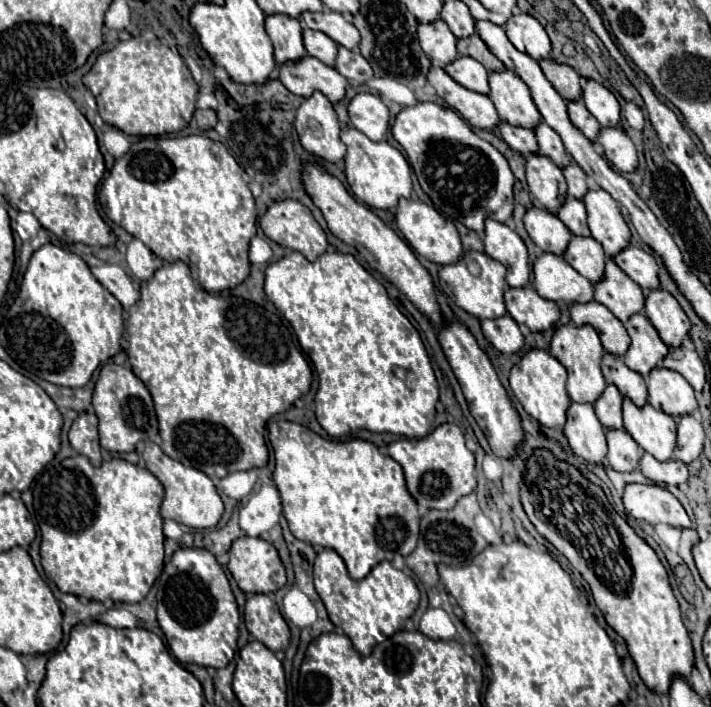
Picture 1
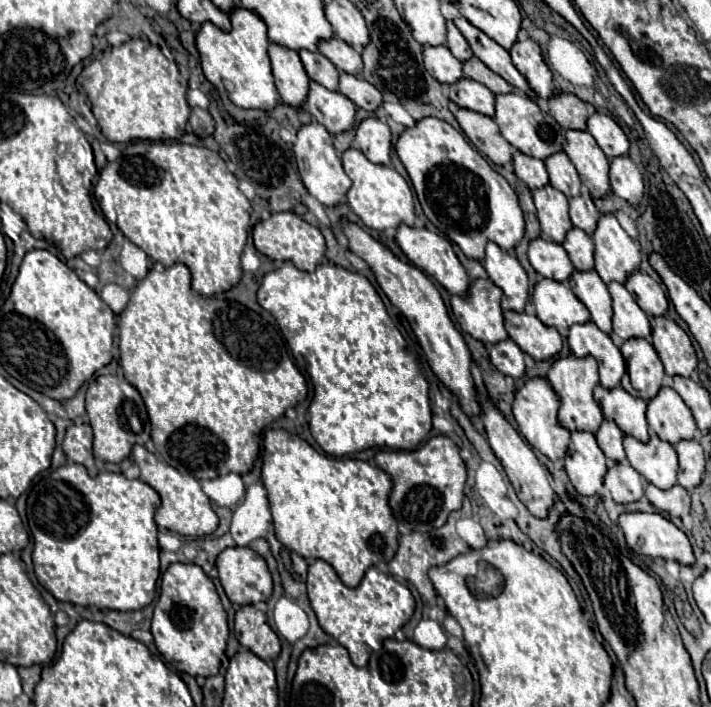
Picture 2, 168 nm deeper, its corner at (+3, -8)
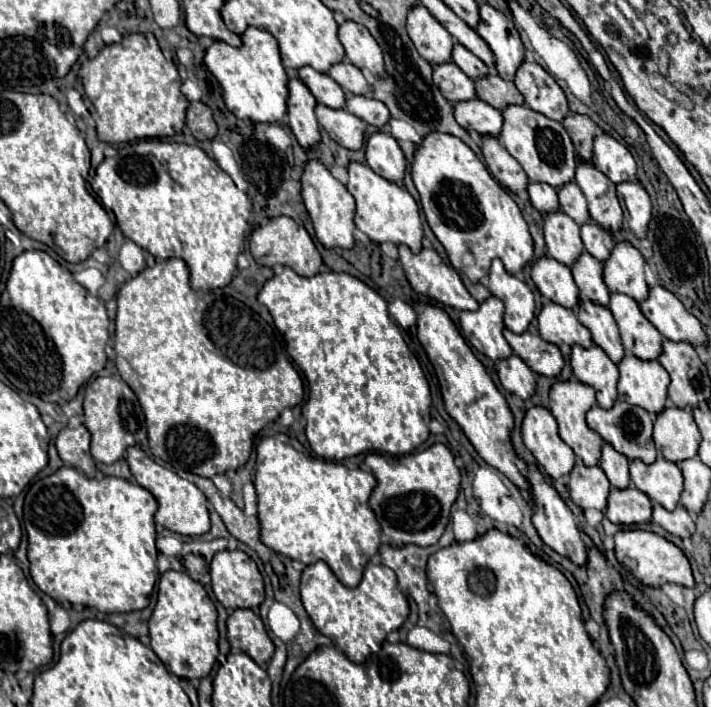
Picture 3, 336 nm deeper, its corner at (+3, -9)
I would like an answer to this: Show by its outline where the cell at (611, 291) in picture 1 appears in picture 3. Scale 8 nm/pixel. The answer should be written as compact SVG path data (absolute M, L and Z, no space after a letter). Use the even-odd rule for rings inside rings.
M613 293L609 309L619 325L625 353L635 355L641 361L655 361L663 349L663 337L645 321L637 301L627 295Z

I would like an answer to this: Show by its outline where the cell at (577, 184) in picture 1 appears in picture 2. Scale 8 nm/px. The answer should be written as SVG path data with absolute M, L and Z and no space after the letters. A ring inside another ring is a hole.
M575 196L573 200L569 200L569 216L573 226L585 230L587 234L593 234L595 224L597 224L597 208L593 204L593 200L589 196Z

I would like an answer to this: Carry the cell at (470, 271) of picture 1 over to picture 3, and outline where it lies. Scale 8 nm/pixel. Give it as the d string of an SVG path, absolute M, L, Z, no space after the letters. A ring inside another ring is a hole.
M489 297L477 311L463 311L459 319L465 341L493 361L507 359L513 353L503 337L503 311L503 303Z

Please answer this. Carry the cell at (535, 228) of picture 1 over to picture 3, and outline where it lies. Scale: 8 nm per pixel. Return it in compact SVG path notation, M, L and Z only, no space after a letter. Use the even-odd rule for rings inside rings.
M541 257L535 261L531 269L531 279L535 281L539 293L547 297L549 301L577 311L579 305L579 289L573 281L571 269L565 267L563 263L551 259L551 257Z

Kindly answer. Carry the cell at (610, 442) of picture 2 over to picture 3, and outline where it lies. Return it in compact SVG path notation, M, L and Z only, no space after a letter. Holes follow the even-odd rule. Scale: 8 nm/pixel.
M603 445L603 453L601 453L601 463L599 467L605 471L609 483L617 489L627 489L631 485L629 479L629 461L617 453L611 445Z

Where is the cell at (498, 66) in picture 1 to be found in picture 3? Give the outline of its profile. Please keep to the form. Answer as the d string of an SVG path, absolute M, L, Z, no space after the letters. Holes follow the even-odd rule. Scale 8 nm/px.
M489 73L487 77L475 79L477 97L495 109L505 109L505 105L521 105L523 95L517 91L511 79L503 79L495 73Z

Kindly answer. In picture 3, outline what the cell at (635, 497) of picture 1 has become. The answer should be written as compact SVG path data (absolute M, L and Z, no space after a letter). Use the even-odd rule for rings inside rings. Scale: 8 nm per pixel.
M627 529L615 535L615 557L617 561L627 567L631 571L631 575L645 587L661 587L665 583L677 583L683 587L693 587L693 575L691 575L691 565L687 561L687 557L683 555L683 551L665 541L663 537L649 533L649 531L641 531L641 529Z

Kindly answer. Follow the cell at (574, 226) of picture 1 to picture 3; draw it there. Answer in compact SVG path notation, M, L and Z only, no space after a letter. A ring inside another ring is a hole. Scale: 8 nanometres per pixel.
M587 251L573 265L573 279L581 291L581 299L593 301L595 305L609 305L609 289L603 283L603 265L593 259Z

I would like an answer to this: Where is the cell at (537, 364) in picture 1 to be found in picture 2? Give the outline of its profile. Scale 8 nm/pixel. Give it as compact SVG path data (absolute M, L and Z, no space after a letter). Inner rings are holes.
M541 376L529 378L515 392L515 398L513 398L513 416L519 424L521 434L525 436L525 440L533 448L541 450L551 460L563 458L567 454L567 446L569 446L569 440L571 440L569 430L559 426L559 420L557 420L559 406L561 406L561 398L557 396L557 392L553 392L553 386L547 382L547 378L541 378Z

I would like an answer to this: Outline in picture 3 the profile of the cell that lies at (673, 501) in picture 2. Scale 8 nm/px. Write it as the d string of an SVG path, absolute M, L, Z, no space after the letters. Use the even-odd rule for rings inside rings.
M661 505L653 507L653 521L663 527L667 533L671 533L673 537L681 537L687 539L695 533L695 523L691 519L691 515L679 505L675 511L665 511Z

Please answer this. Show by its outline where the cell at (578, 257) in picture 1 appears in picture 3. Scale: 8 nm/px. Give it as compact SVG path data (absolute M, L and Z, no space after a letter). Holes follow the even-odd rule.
M581 301L577 319L589 329L593 343L597 347L601 347L613 363L619 363L621 357L625 357L619 329L617 329L617 323L613 321L613 315L609 313L609 309L593 305L591 301Z

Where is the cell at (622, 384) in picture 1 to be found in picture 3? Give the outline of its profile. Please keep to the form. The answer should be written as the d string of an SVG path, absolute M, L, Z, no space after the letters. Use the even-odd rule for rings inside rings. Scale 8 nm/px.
M617 401L613 405L613 409L605 411L601 407L591 407L587 413L587 425L609 445L613 445L613 449L617 449L621 455L625 455L629 461L639 459L645 465L651 465L657 459L657 451L653 445L653 419L651 415L637 407L637 405L629 405L625 401Z

